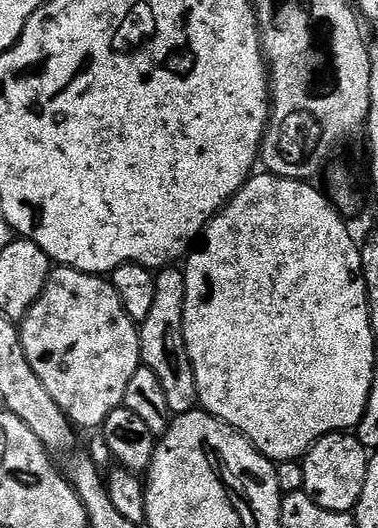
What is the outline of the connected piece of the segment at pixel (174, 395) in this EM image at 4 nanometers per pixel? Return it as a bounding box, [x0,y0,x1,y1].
[140,268,198,415]

